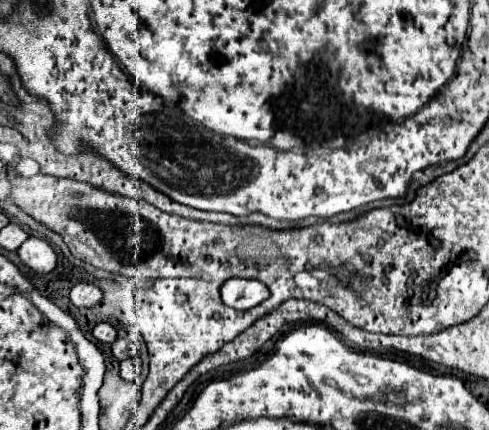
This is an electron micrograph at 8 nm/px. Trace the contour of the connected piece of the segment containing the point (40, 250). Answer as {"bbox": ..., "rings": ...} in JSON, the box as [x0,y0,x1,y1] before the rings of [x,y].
{"bbox":[17,236,57,274],"rings":[[[29,236],[17,248],[17,254],[19,254],[19,258],[21,258],[23,264],[27,264],[29,268],[33,268],[39,274],[49,274],[57,266],[57,254],[49,246],[49,242],[43,240],[43,238]]]}

